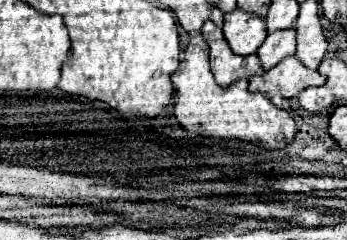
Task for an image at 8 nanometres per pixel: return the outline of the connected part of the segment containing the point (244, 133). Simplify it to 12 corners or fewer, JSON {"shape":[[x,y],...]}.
{"shape":[[196,31],[172,73],[178,123],[282,149],[296,123],[248,79],[214,81]]}

